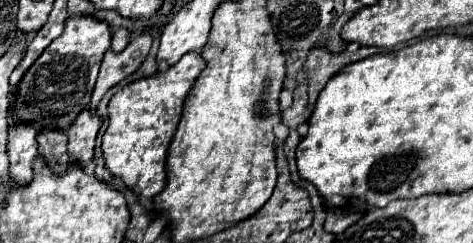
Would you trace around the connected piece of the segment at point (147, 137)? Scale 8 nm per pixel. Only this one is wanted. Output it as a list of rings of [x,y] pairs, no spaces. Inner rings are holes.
[[[186,53],[178,63],[170,65],[166,71],[158,71],[150,77],[132,81],[112,95],[112,99],[108,103],[110,123],[108,123],[108,129],[102,137],[104,165],[114,177],[120,177],[124,181],[124,185],[128,189],[132,189],[136,195],[152,199],[164,189],[164,185],[166,185],[166,153],[168,153],[170,141],[176,133],[182,109],[184,109],[182,105],[184,105],[196,77],[204,71],[204,65],[206,65],[206,61],[198,53]]]

